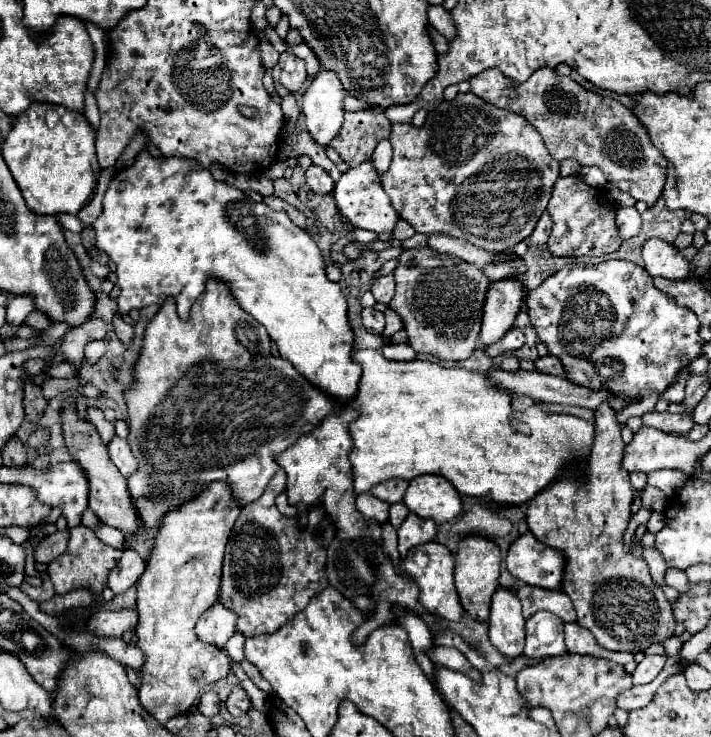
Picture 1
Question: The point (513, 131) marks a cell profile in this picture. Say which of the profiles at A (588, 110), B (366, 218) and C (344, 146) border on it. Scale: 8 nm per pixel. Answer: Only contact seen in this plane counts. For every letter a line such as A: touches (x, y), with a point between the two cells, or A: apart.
A: touches (536, 129)
B: touches (389, 197)
C: touches (390, 132)

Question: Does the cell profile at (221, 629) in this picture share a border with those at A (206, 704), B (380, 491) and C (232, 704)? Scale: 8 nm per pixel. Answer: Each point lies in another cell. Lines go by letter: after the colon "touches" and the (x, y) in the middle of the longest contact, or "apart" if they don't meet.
A: apart
B: apart
C: apart

